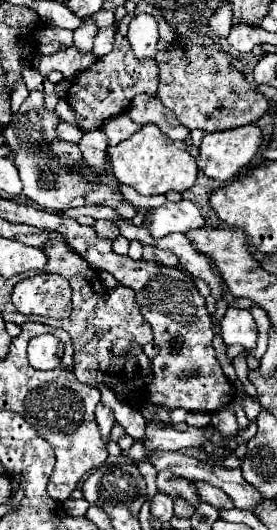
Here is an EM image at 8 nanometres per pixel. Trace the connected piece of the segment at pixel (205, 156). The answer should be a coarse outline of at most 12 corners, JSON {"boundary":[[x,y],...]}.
{"boundary":[[243,125],[209,133],[203,173],[229,181],[251,163],[261,131]]}

